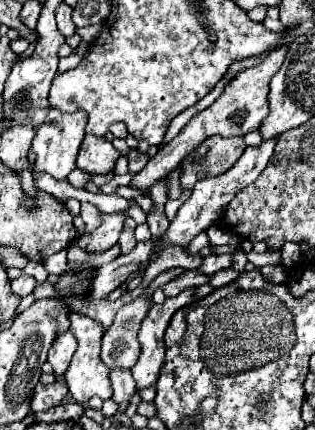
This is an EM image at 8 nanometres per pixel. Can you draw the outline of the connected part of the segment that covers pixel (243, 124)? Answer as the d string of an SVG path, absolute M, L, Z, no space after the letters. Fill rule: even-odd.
M277 47L273 49L267 59L263 63L259 63L257 67L251 67L251 69L245 69L241 73L237 73L231 83L225 87L225 91L221 93L221 97L209 105L205 111L197 113L191 117L191 121L181 129L181 133L169 141L163 149L159 149L159 153L155 157L149 159L149 163L145 165L143 171L139 171L137 175L133 175L133 181L131 181L131 187L137 187L137 189L149 189L157 179L165 177L167 173L171 173L173 169L179 167L181 159L191 151L195 149L205 137L209 135L221 135L221 137L233 137L233 135L245 135L249 131L255 131L259 129L261 121L267 117L269 113L269 103L267 103L267 93L269 93L269 79L279 71L283 59L285 59L285 53L287 53L287 47Z

